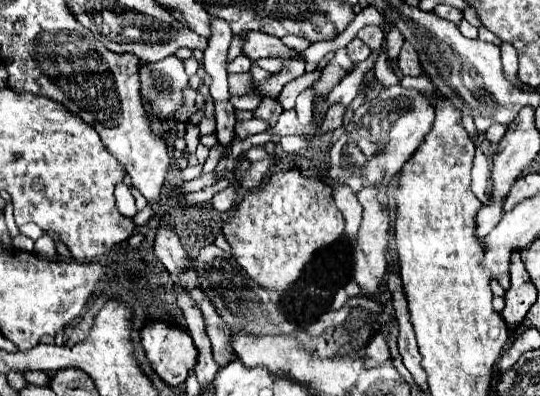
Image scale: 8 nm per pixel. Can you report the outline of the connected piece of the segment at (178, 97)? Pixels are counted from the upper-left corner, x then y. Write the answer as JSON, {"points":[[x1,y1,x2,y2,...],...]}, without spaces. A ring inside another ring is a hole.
{"points":[[175,55,155,63,143,61,139,65,139,79,143,95,141,99,163,125,169,125,169,115,185,105,183,91,189,87,183,61]]}

